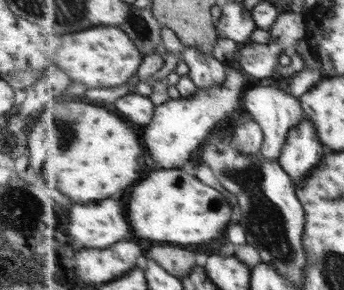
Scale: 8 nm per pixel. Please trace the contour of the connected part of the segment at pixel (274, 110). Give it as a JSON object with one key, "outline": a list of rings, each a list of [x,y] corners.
{"outline":[[[274,85],[252,86],[248,88],[243,99],[243,108],[244,111],[254,116],[254,119],[260,122],[260,126],[262,126],[262,130],[266,134],[262,154],[266,156],[266,160],[270,161],[279,161],[281,159],[290,132],[304,122],[307,114],[300,98],[294,96],[294,94],[290,94],[287,89],[284,90],[284,88]]]}

